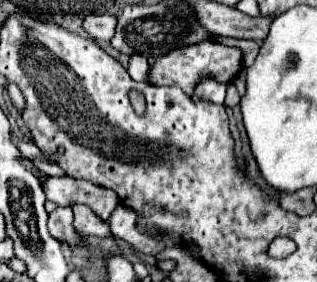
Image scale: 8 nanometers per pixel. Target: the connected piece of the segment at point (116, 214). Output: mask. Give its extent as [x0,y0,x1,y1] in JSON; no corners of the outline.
[108,204,178,254]

